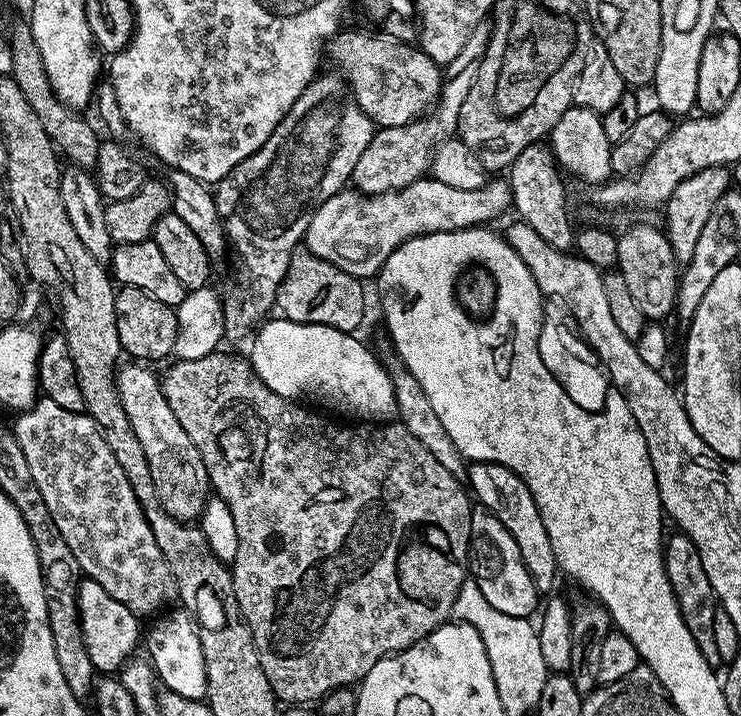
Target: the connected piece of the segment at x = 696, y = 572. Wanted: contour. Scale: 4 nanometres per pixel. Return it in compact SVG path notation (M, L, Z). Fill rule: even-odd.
M669 535L663 547L664 569L676 595L682 622L686 622L686 630L690 630L694 642L698 642L698 650L702 650L706 662L716 666L721 663L718 646L714 646L714 614L718 611L718 601L712 592L710 578L706 578L706 566L702 566L698 546L689 536L675 535Z

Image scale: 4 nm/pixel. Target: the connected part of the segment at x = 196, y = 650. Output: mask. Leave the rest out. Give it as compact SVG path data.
M168 610L163 614L157 615L155 619L151 621L153 624L150 625L149 628L147 625L146 644L148 640L148 649L146 649L146 655L152 662L152 668L156 671L159 683L163 685L167 691L173 692L174 694L182 694L182 698L204 700L208 690L208 679L206 678L206 658L202 654L200 632L196 629L194 618L189 612L183 610L177 610L177 612L172 611L173 610Z

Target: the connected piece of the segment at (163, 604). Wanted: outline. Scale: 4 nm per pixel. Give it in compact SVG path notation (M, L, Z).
M47 398L37 399L31 408L24 409L15 417L15 420L16 441L18 446L22 446L22 454L26 454L26 466L30 466L30 474L34 474L34 486L38 486L42 499L46 501L46 506L50 506L50 518L54 518L58 530L62 530L62 538L66 538L66 546L70 546L74 558L78 558L81 573L87 579L98 582L98 586L106 589L106 594L118 598L118 602L122 602L122 606L126 606L126 610L130 610L138 618L145 618L144 616L148 615L151 617L153 614L167 609L171 605L168 603L177 599L174 574L170 574L170 566L166 566L166 558L162 558L162 550L158 550L158 542L154 542L154 530L150 530L150 522L145 518L142 506L134 494L134 486L130 486L130 478L126 478L122 466L118 466L118 458L114 458L114 454L110 454L110 446L106 446L106 438L102 438L98 426L84 412L62 410L62 406L58 406L58 402L50 402Z

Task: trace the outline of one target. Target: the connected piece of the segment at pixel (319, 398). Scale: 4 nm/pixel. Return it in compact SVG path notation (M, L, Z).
M269 319L259 325L255 333L256 341L253 342L250 353L252 369L258 374L258 378L262 378L262 382L266 382L266 386L270 386L270 390L274 390L274 394L287 400L307 402L321 409L329 408L332 412L345 412L346 415L356 419L353 421L371 422L373 425L391 421L397 415L392 375L382 360L380 364L379 358L359 340L359 335L321 324L275 319Z

